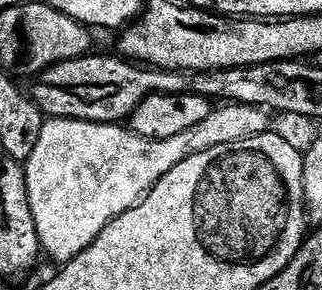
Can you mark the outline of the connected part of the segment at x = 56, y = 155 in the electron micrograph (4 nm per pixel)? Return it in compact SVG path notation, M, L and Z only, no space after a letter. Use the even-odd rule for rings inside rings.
M221 104L209 113L203 124L195 124L195 128L187 128L187 132L170 133L163 138L145 138L132 129L124 130L125 126L121 124L49 118L43 132L39 132L39 144L35 144L35 152L31 152L31 156L23 163L27 200L31 204L31 216L39 232L44 257L49 257L56 264L75 260L75 256L87 249L99 232L111 224L111 220L139 205L149 189L164 174L171 172L171 168L183 164L183 160L199 152L207 152L207 148L219 148L219 144L235 144L239 140L251 140L251 136L270 133L269 118L270 111L260 106Z

